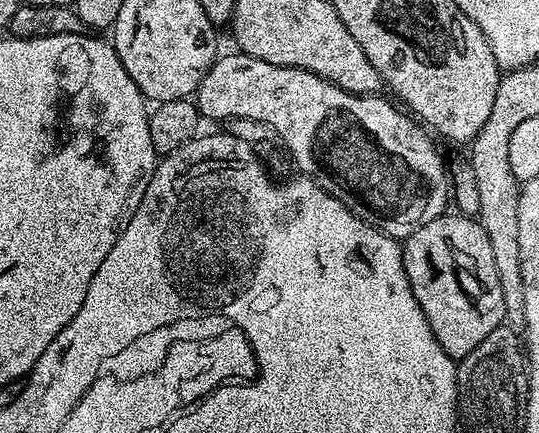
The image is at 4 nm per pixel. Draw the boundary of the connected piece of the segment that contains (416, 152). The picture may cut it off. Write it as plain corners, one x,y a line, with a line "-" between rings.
235,53
236,55
221,54
216,62
206,73
206,77
200,82
200,87
196,90
194,102
200,109
201,116
212,119
222,119
229,121
236,117
250,118
255,121
264,121
278,131
284,148
292,157
292,162
297,168
301,167
303,174
307,178
313,179
319,187
326,189
326,193
330,193
342,205
346,205
346,209
350,209
354,214
360,216
366,223
372,224
378,231
384,232
385,235
397,240
403,241
407,239
410,233
414,233
414,229
418,229
422,225
426,225
426,221
434,221
434,217
445,214
450,207
450,167
440,156
440,151
436,148
437,140
411,114
405,113
395,102
387,103
386,100
380,99
379,94
374,95
355,95
349,91
343,91
338,85
334,85
330,81
326,81
322,77
318,77
314,73
310,73
306,69
298,69
297,67
283,67
282,65
270,65
266,61
258,61
258,57
250,57
243,53

